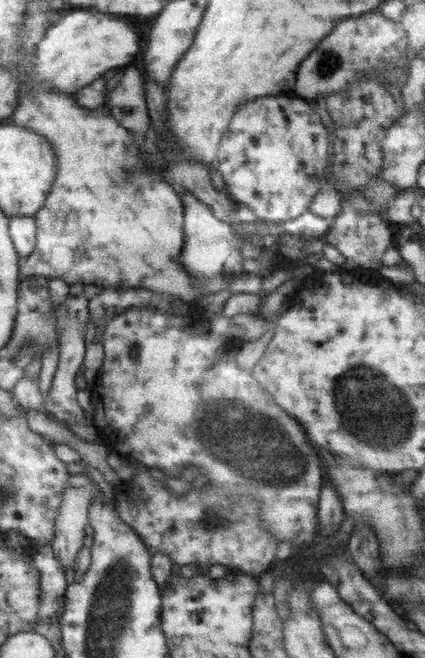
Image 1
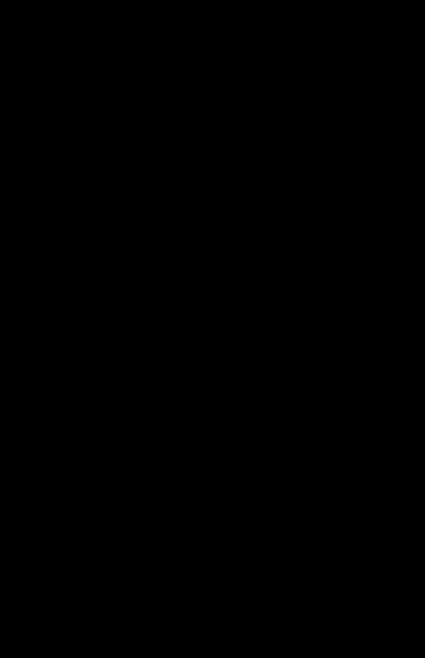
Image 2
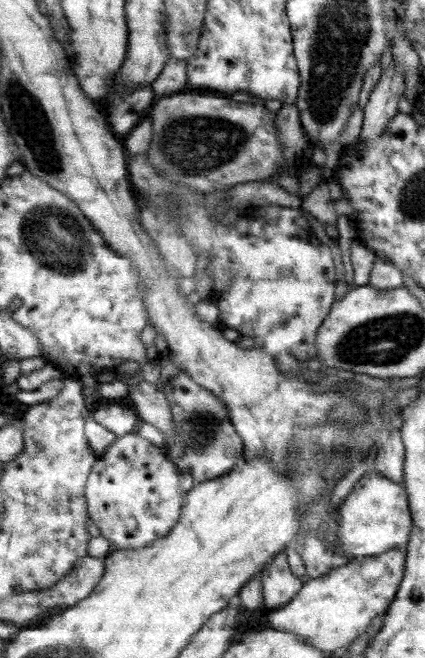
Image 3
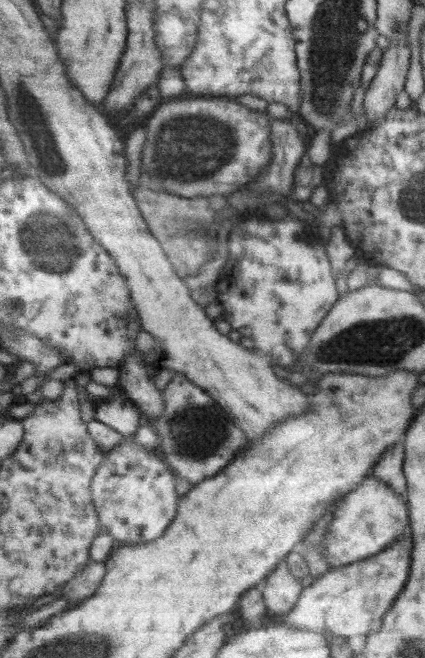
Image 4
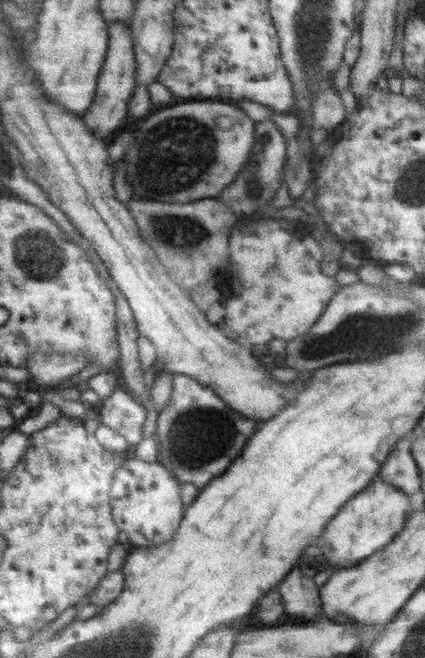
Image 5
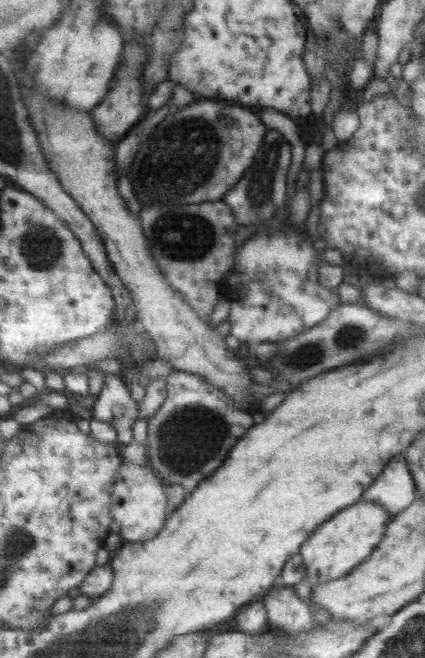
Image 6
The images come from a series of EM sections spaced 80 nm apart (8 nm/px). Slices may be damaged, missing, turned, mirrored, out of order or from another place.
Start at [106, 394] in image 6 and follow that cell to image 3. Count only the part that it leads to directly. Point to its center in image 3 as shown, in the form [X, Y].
[121, 418]

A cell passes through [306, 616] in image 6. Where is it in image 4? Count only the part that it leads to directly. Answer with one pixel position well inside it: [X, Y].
[282, 591]

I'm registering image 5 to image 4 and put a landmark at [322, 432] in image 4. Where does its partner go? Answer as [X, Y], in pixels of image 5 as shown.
[328, 425]

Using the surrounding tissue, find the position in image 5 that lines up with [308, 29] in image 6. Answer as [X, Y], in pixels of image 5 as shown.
[289, 24]

